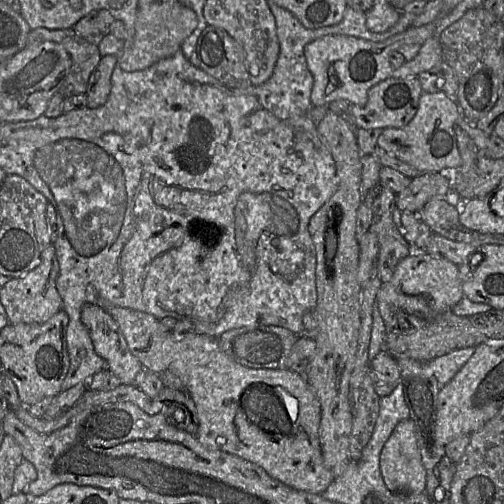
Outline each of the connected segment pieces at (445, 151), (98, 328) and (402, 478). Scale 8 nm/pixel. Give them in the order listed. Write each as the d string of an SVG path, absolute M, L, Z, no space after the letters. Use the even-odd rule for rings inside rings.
M423 92L417 112L411 121L401 128L383 129L377 144L380 152L387 152L408 163L420 174L441 170L452 172L460 166L460 153L454 131L460 119L469 127L474 124L463 117L455 98L448 97L444 92Z
M87 303L81 310L81 322L89 332L95 352L105 360L121 384L134 384L137 374L145 369L132 355L115 320L107 309Z
M411 418L399 422L386 441L380 456L380 470L391 492L426 492L426 469Z

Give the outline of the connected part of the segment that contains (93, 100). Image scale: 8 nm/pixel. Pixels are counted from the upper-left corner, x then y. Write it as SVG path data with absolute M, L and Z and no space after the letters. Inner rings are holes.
M102 56L90 75L86 94L86 107L97 108L103 105L111 91L111 76L118 64L117 56Z

